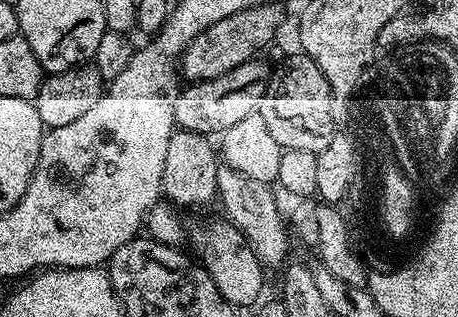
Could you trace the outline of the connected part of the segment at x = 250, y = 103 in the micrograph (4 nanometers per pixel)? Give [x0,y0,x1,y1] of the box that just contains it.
[174,59,270,135]

